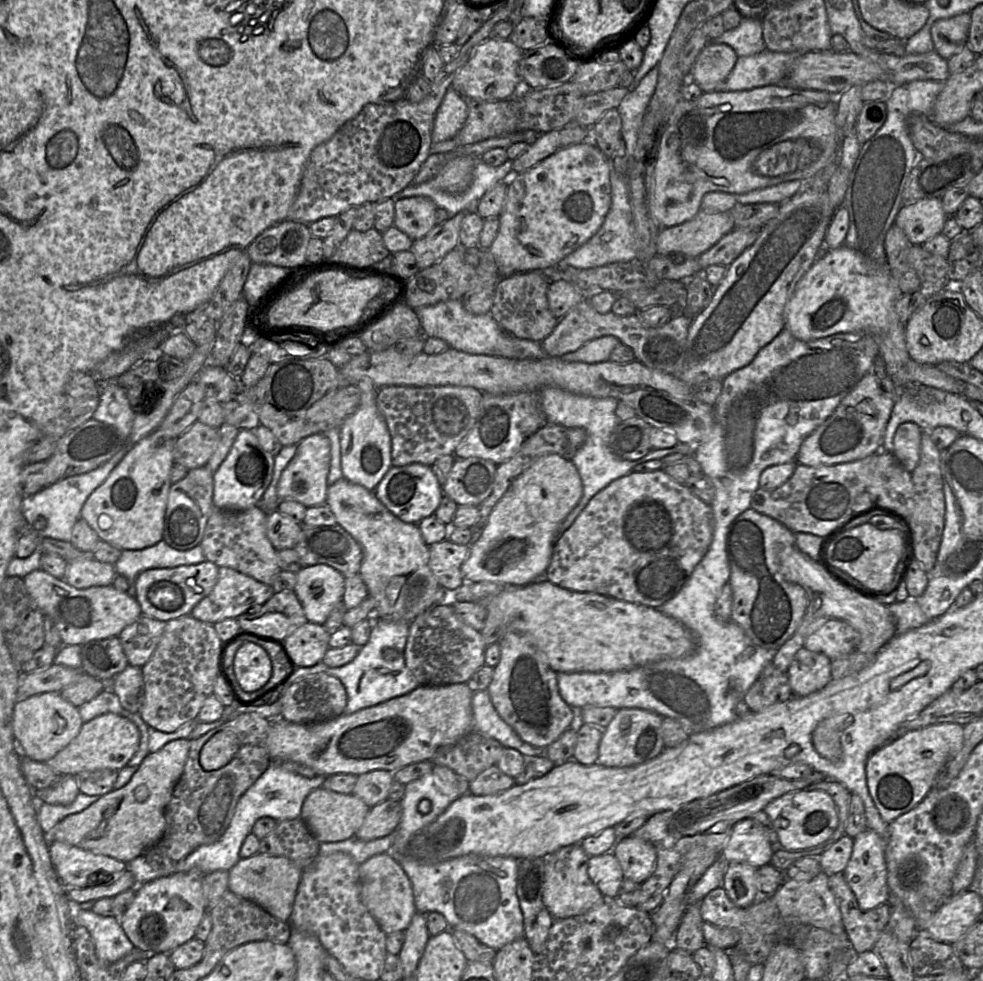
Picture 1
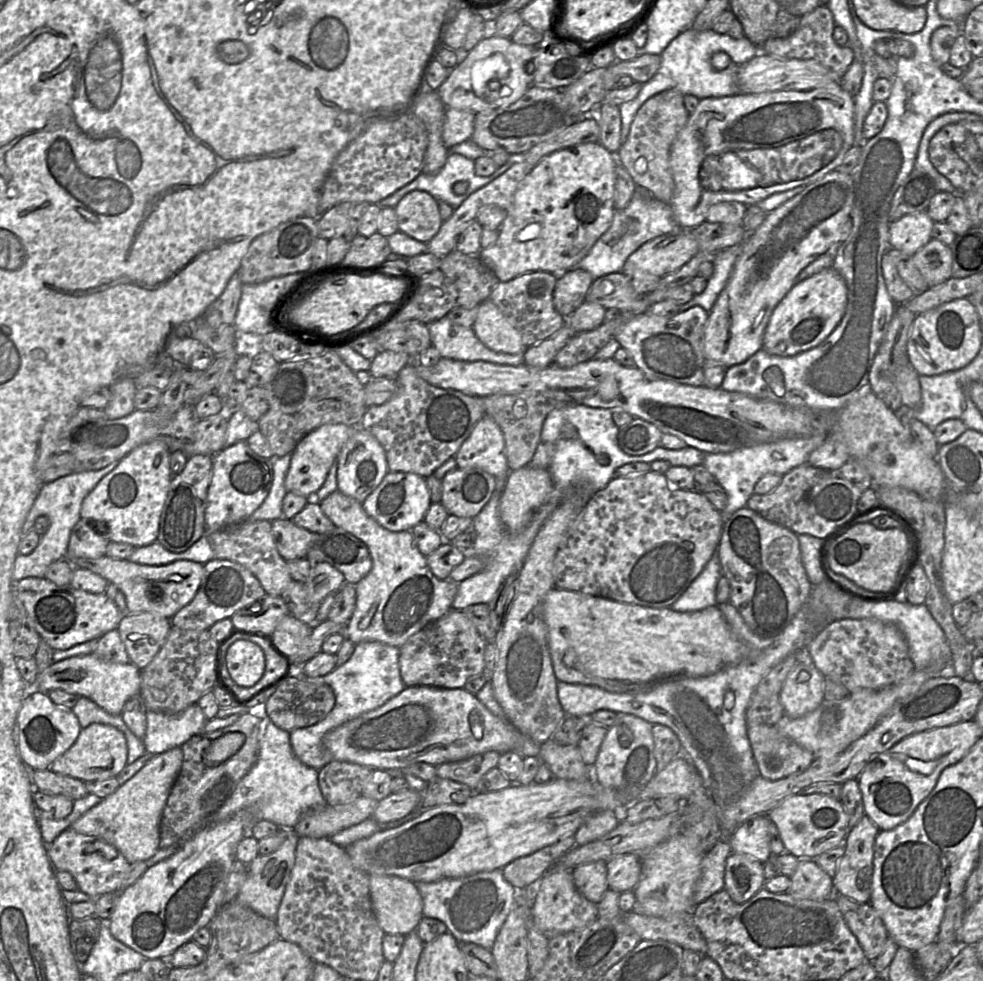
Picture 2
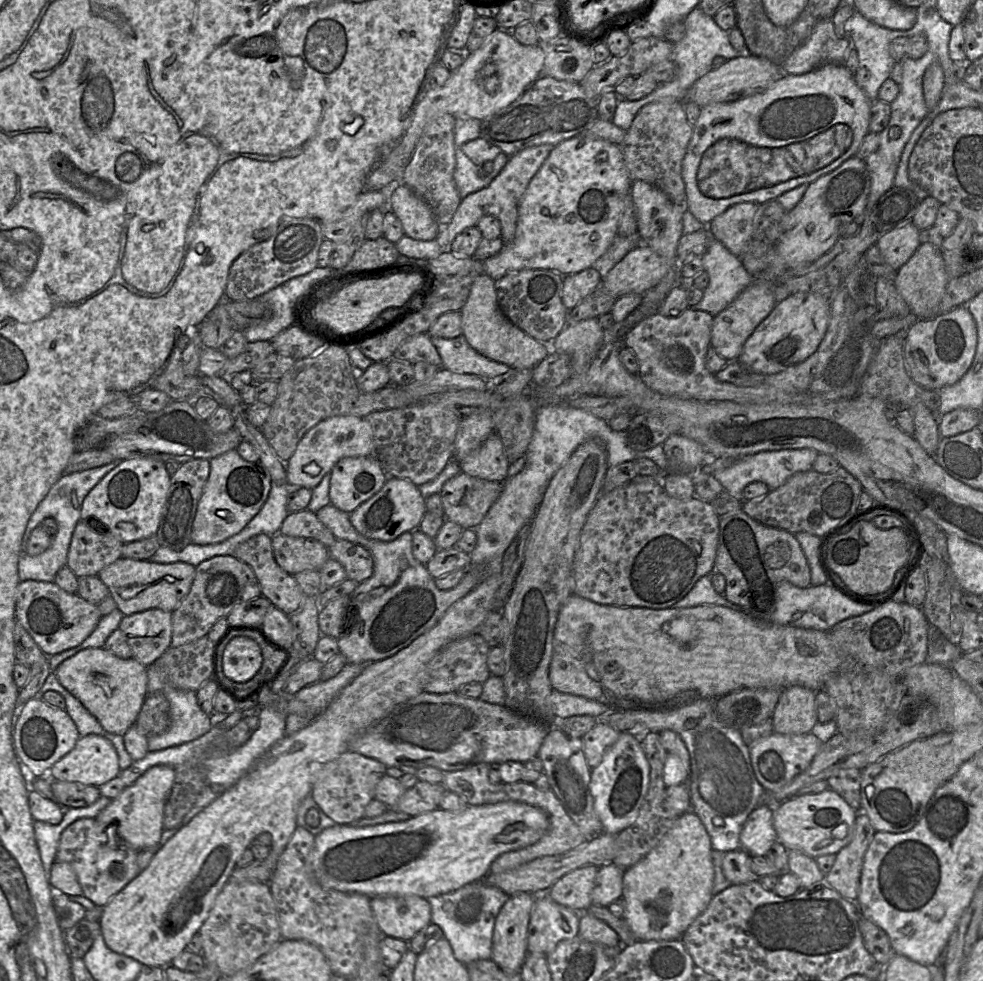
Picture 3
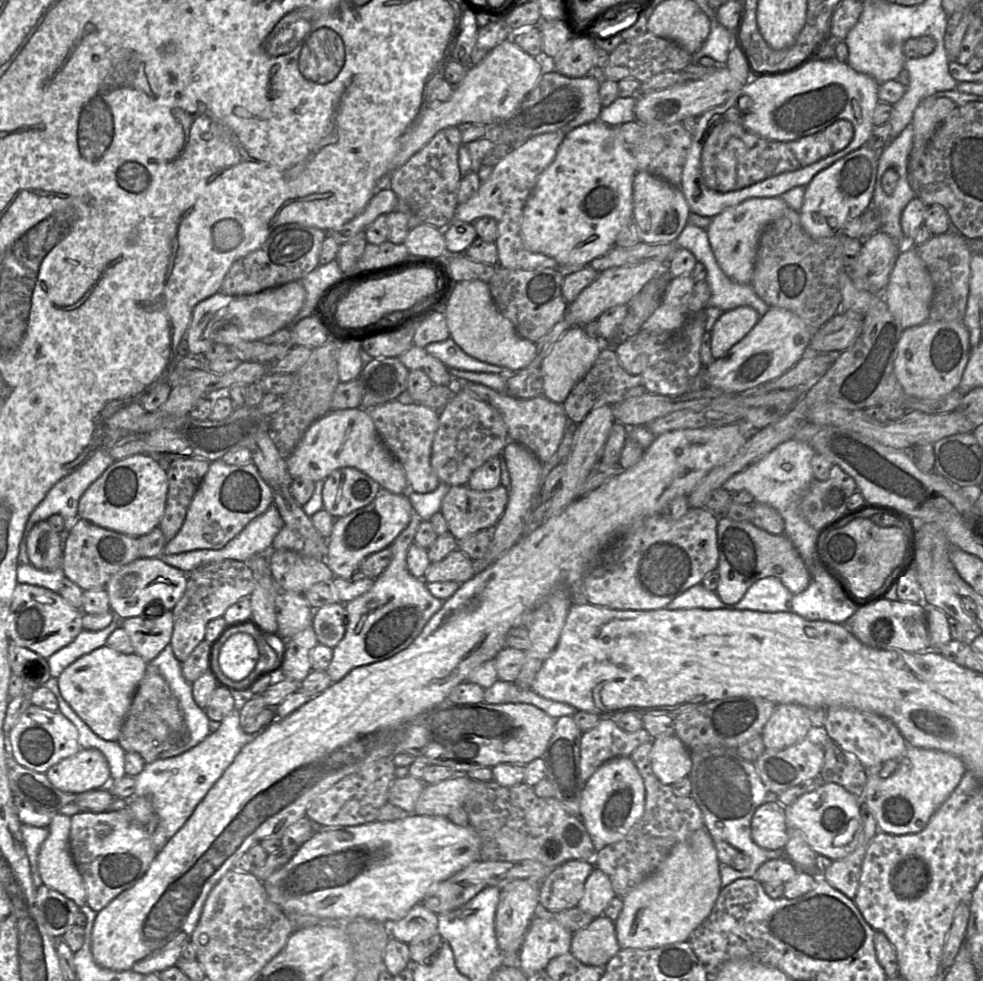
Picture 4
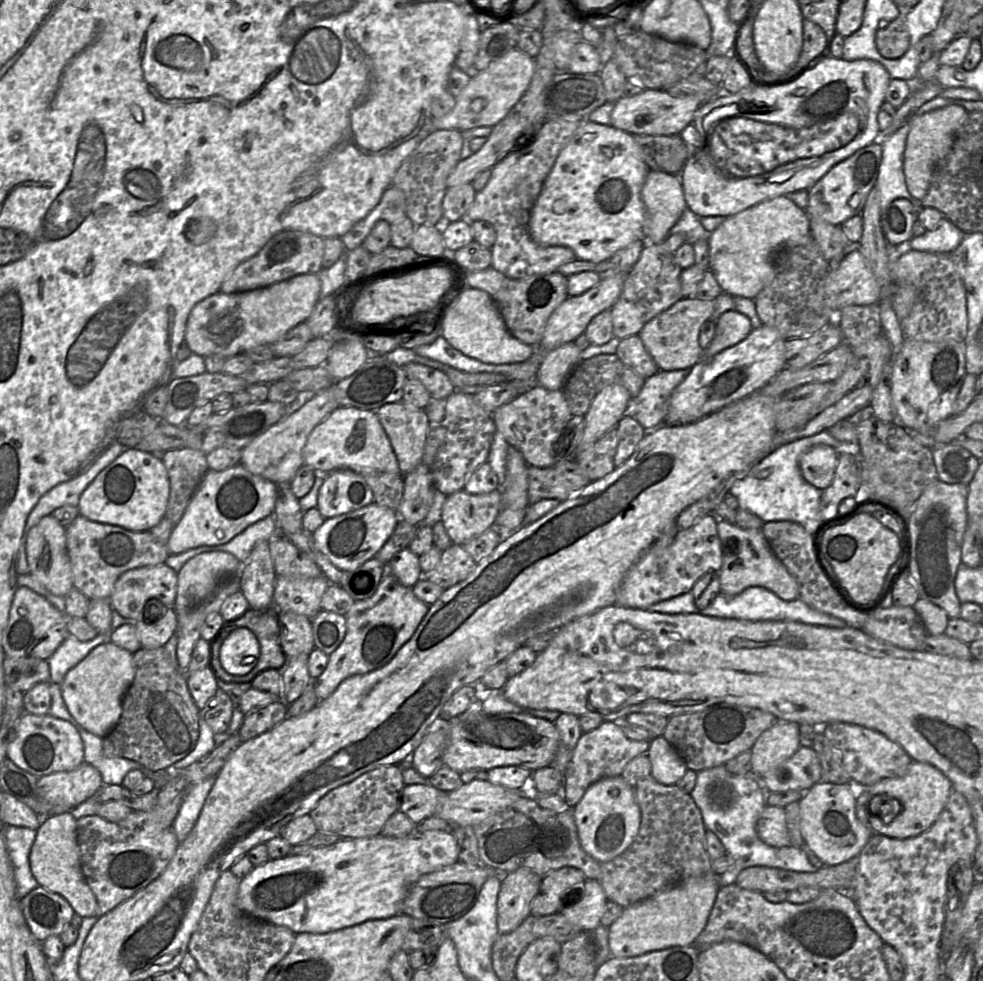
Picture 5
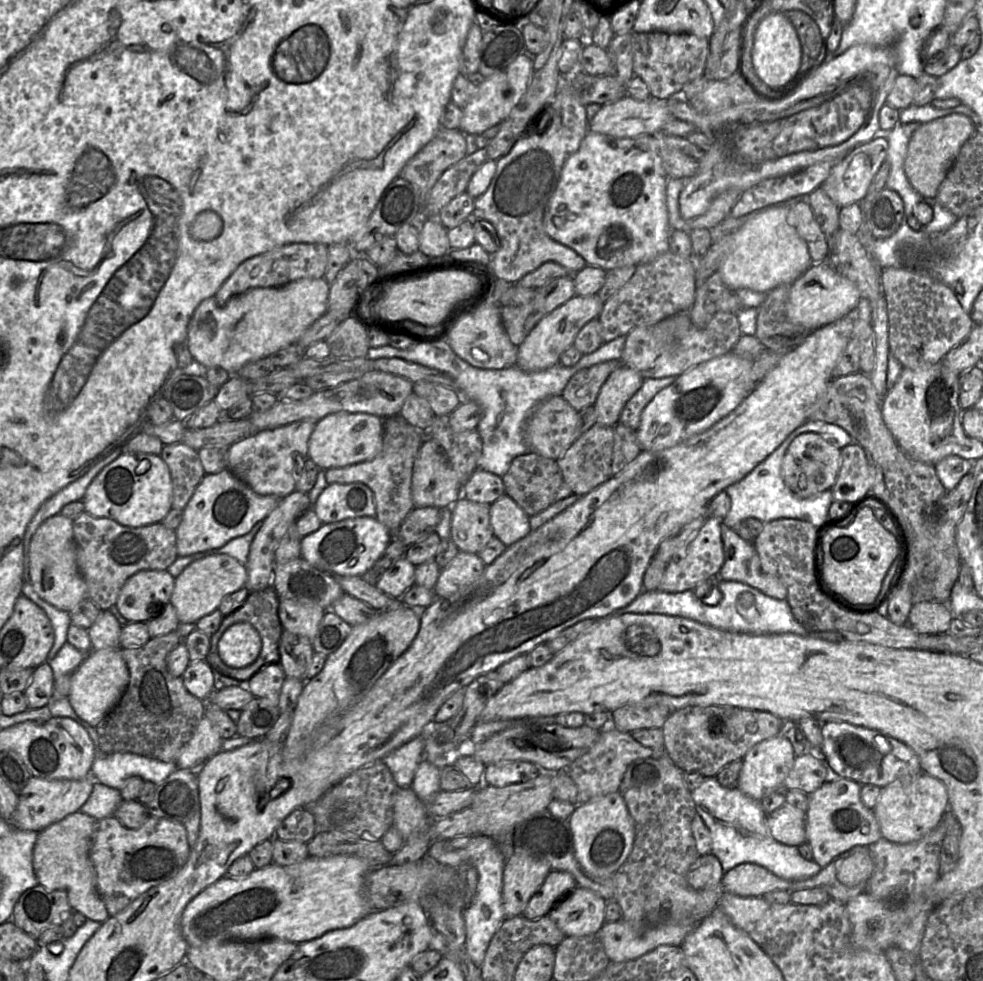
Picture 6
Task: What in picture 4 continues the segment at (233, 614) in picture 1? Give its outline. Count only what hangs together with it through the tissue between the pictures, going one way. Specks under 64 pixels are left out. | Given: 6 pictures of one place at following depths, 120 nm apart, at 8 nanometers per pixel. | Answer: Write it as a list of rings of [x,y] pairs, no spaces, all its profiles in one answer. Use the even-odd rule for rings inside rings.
[[[233,559],[201,565],[187,574],[186,590],[172,610],[174,630],[170,644],[175,657],[181,663],[205,639],[208,623],[215,618],[223,617],[225,611],[241,598],[249,597],[256,585],[249,562]]]

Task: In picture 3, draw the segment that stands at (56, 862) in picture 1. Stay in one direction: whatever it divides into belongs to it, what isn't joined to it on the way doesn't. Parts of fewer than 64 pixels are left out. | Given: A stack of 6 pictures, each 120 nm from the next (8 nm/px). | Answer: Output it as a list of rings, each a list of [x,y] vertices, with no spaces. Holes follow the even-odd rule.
[[[80,818],[62,832],[56,860],[69,863],[81,884],[83,895],[96,906],[104,907],[140,873],[138,852],[118,836],[114,826],[105,826],[96,818]]]

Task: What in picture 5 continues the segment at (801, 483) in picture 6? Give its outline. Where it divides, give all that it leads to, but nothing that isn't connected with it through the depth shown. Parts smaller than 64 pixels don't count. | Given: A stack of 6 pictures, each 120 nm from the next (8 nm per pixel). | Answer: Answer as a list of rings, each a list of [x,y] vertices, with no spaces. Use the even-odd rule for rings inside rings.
[[[816,445],[801,456],[799,468],[809,484],[824,490],[832,483],[838,462],[839,453],[835,448]]]

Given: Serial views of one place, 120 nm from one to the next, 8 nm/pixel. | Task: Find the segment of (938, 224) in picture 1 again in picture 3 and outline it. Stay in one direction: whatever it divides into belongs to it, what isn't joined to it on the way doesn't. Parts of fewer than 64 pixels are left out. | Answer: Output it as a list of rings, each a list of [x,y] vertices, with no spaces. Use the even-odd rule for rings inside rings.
[[[910,221],[883,234],[875,245],[885,263],[898,270],[921,245],[919,234],[920,230]]]

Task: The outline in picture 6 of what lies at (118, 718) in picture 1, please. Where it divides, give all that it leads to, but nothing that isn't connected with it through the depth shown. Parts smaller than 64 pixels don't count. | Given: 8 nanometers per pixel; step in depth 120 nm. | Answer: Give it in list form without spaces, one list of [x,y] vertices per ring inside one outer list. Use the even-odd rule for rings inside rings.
[[[32,776],[19,793],[15,812],[6,820],[18,829],[40,832],[66,816],[78,812],[90,797],[94,782],[91,776],[81,780],[46,780]]]

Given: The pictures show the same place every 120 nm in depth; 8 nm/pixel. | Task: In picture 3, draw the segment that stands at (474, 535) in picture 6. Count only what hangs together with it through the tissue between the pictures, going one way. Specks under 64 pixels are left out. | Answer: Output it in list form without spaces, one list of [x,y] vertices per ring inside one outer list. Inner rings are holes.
[[[460,472],[442,487],[444,515],[463,530],[474,529],[498,499],[503,482],[488,481]]]

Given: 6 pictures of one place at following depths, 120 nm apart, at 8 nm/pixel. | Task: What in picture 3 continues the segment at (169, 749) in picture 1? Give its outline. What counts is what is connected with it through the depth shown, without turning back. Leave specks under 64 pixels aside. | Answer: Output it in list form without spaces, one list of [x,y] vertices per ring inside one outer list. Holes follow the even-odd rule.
[[[170,765],[151,767],[101,810],[96,820],[105,826],[114,826],[118,836],[138,851],[158,848],[164,830],[165,805],[171,793],[175,775],[175,768]]]

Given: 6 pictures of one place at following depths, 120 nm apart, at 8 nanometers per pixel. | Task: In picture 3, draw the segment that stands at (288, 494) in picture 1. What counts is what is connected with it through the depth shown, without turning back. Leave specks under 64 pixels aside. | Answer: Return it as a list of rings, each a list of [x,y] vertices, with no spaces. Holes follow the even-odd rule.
[[[343,415],[329,417],[302,437],[291,458],[287,461],[287,481],[292,487],[315,488],[335,464],[345,457],[374,456],[375,442],[370,425],[364,417]]]

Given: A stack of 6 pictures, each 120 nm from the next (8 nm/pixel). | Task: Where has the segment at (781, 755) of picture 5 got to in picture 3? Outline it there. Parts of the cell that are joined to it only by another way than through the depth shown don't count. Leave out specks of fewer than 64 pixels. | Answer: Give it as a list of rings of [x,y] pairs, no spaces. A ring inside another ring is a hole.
[[[792,685],[782,690],[771,721],[773,731],[780,734],[807,734],[817,722],[816,692]]]

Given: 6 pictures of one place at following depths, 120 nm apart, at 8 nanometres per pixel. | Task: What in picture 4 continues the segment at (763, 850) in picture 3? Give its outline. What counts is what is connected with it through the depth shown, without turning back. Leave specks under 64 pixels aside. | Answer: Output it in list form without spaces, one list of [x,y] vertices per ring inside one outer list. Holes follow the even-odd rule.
[[[769,798],[760,805],[751,821],[751,837],[761,848],[784,850],[788,841],[788,823],[784,807]]]

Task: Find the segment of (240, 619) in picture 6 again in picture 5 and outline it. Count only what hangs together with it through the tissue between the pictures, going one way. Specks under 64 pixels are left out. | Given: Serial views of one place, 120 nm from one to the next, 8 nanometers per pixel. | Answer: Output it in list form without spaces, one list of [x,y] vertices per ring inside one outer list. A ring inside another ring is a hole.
[[[274,607],[266,610],[252,608],[239,622],[240,627],[250,629],[257,637],[260,645],[260,656],[256,666],[243,677],[232,677],[219,667],[218,655],[215,659],[218,678],[226,676],[228,680],[244,681],[251,683],[256,675],[267,669],[282,670],[287,663],[280,644],[279,611]]]

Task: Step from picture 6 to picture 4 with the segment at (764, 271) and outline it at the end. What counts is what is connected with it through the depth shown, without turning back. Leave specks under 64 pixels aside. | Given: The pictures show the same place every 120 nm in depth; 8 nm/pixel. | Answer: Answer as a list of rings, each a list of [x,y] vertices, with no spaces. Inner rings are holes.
[[[781,197],[750,198],[712,218],[706,228],[709,243],[718,265],[729,278],[743,284],[751,283],[761,233],[788,209],[791,208]]]

